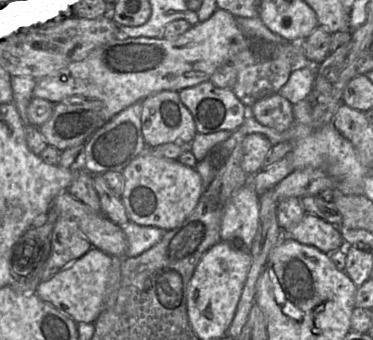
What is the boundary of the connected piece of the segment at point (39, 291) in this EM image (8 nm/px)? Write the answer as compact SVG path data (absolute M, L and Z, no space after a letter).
M92 247L85 255L55 274L51 279L41 281L36 289L36 294L45 302L53 305L67 316L70 316L76 323L94 323L105 306L108 279L115 260L120 259L115 259L100 249Z

